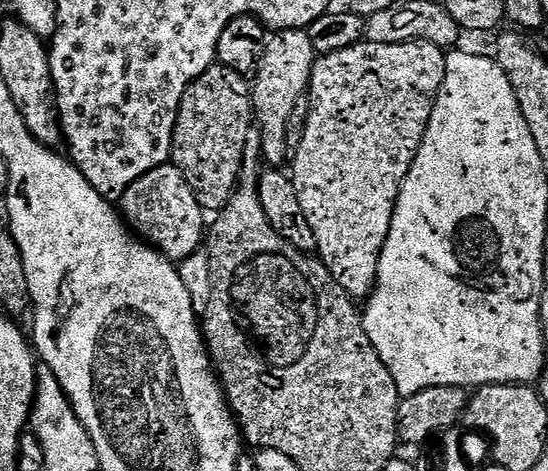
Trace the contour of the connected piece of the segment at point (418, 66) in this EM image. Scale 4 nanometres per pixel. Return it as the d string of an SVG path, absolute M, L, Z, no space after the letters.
M368 41L356 43L352 48L344 48L340 52L323 54L315 57L310 85L308 87L308 102L310 98L310 115L300 130L298 149L293 151L292 177L296 196L300 196L300 204L304 207L304 216L316 236L316 254L332 272L336 284L348 292L355 300L369 299L374 290L374 282L378 279L378 261L384 248L384 240L388 240L388 228L392 228L392 216L396 208L396 200L400 196L400 188L416 160L416 152L424 140L424 132L428 128L428 120L432 116L434 101L438 99L438 90L444 84L444 68L446 67L447 51L431 42L405 42L404 44L372 44Z

